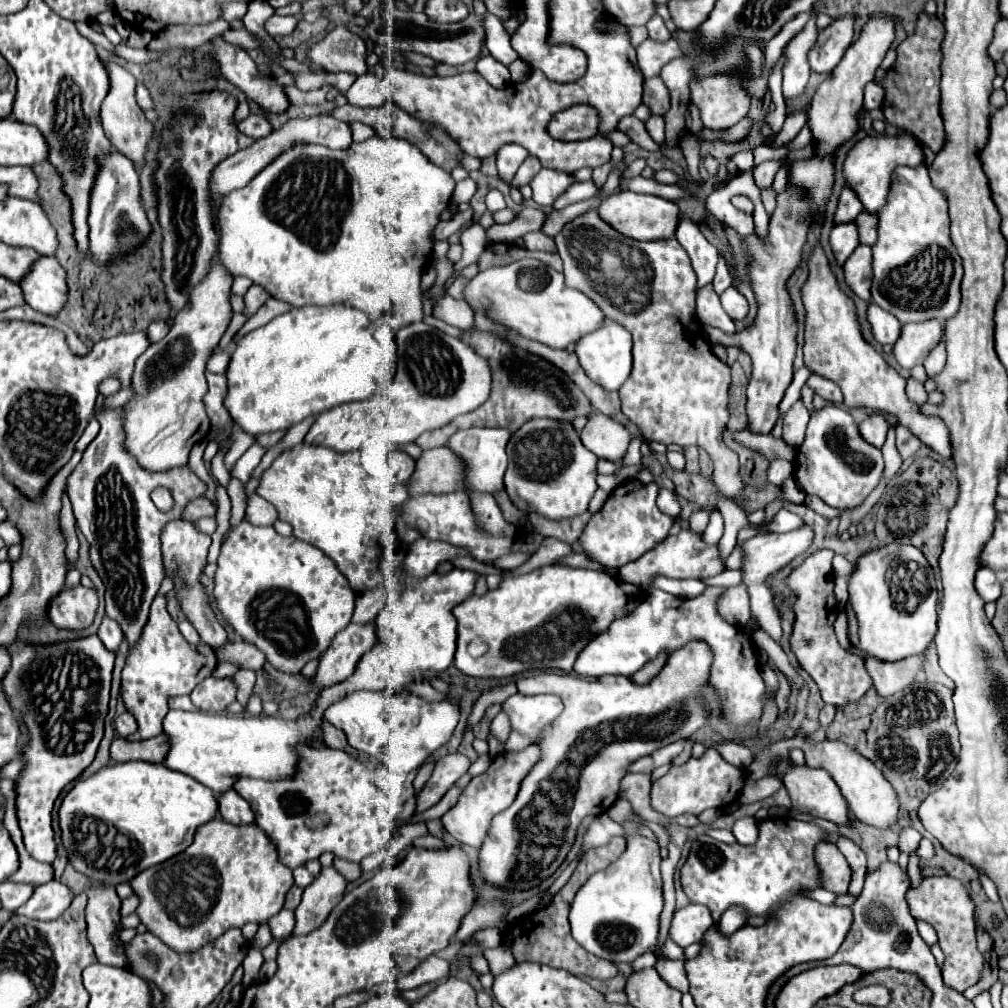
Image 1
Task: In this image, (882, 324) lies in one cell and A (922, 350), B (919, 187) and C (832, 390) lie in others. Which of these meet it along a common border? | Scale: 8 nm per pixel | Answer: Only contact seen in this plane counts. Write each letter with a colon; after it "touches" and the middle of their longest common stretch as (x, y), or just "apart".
A: touches (900, 335)
B: touches (888, 312)
C: apart

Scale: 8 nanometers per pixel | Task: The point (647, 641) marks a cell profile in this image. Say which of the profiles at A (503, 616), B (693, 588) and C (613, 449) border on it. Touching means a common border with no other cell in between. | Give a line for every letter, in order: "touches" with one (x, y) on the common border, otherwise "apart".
A: touches (594, 637)
B: touches (677, 595)
C: apart

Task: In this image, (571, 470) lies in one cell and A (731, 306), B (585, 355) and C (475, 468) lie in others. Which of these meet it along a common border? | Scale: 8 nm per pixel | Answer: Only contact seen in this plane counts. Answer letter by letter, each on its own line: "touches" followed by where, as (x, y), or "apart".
A: apart
B: apart
C: touches (506, 459)

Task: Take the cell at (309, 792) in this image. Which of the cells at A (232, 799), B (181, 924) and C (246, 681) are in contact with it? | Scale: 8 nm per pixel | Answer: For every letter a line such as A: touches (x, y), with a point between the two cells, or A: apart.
A: touches (247, 803)
B: touches (273, 845)
C: apart

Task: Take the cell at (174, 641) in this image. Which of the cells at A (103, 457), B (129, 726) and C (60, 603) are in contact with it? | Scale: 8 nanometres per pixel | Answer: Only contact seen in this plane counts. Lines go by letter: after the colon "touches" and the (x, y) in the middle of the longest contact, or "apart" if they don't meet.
A: touches (147, 621)
B: touches (136, 722)
C: apart

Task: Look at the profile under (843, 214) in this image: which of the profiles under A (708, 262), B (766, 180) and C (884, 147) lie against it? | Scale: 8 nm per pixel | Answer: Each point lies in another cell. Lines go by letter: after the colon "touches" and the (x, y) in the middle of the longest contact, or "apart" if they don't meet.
A: apart
B: apart
C: touches (856, 195)

